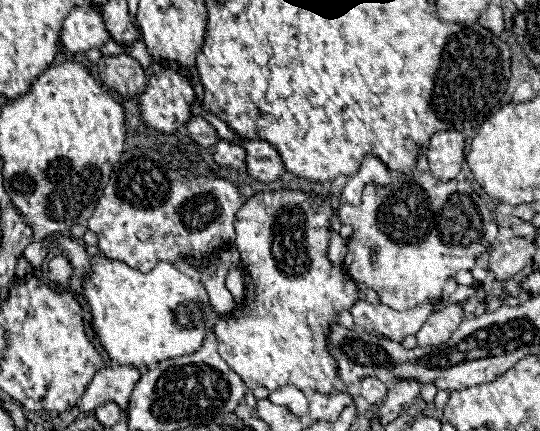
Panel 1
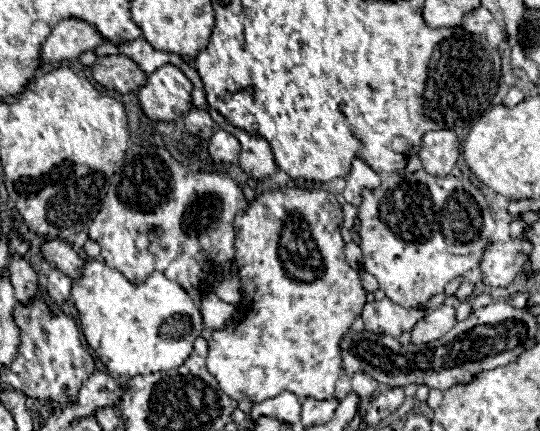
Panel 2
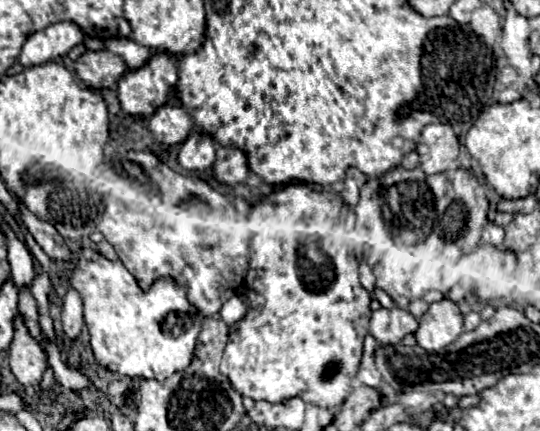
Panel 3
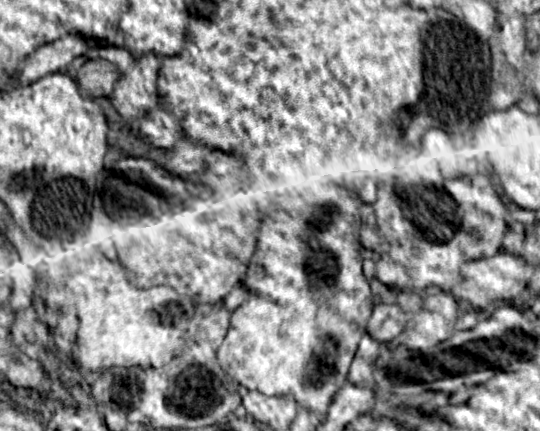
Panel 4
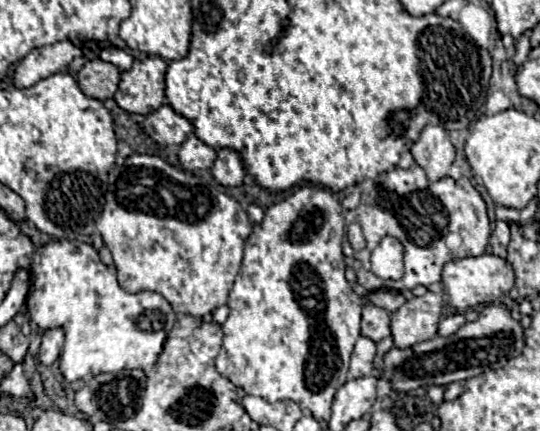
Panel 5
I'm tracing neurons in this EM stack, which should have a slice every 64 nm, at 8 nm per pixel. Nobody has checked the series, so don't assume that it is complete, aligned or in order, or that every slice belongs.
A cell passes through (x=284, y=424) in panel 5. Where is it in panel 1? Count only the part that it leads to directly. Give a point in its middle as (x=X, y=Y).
(x=293, y=398)

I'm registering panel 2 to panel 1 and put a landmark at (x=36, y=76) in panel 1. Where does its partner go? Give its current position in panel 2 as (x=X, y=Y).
(x=33, y=82)

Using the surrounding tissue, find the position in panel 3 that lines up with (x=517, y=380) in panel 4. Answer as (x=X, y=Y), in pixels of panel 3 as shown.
(x=526, y=383)

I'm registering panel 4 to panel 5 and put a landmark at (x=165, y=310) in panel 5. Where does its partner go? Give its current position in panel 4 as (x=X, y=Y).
(x=172, y=303)

